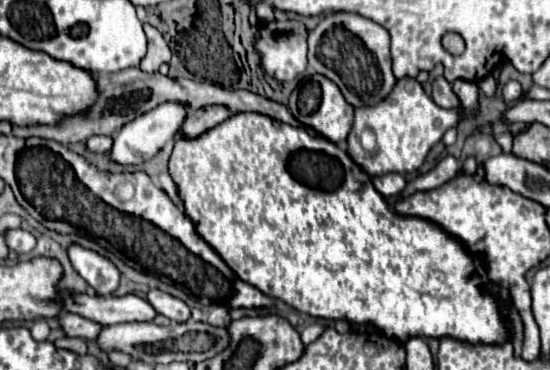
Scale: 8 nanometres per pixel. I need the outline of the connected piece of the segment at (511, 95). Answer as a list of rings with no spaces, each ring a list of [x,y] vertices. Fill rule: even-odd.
[[[516,80],[506,82],[506,86],[502,88],[502,98],[504,98],[504,102],[516,102],[520,96],[522,96],[522,86],[520,86],[520,82],[516,82]]]

